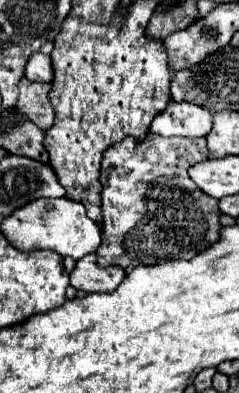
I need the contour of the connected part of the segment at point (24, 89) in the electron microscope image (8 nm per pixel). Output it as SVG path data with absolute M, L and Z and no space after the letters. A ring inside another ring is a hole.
M22 78L20 98L18 98L18 104L16 104L16 108L20 108L20 118L22 116L30 118L44 132L52 126L52 120L54 120L54 110L52 110L50 100L48 100L50 88L52 88L50 84L30 82L30 80Z

